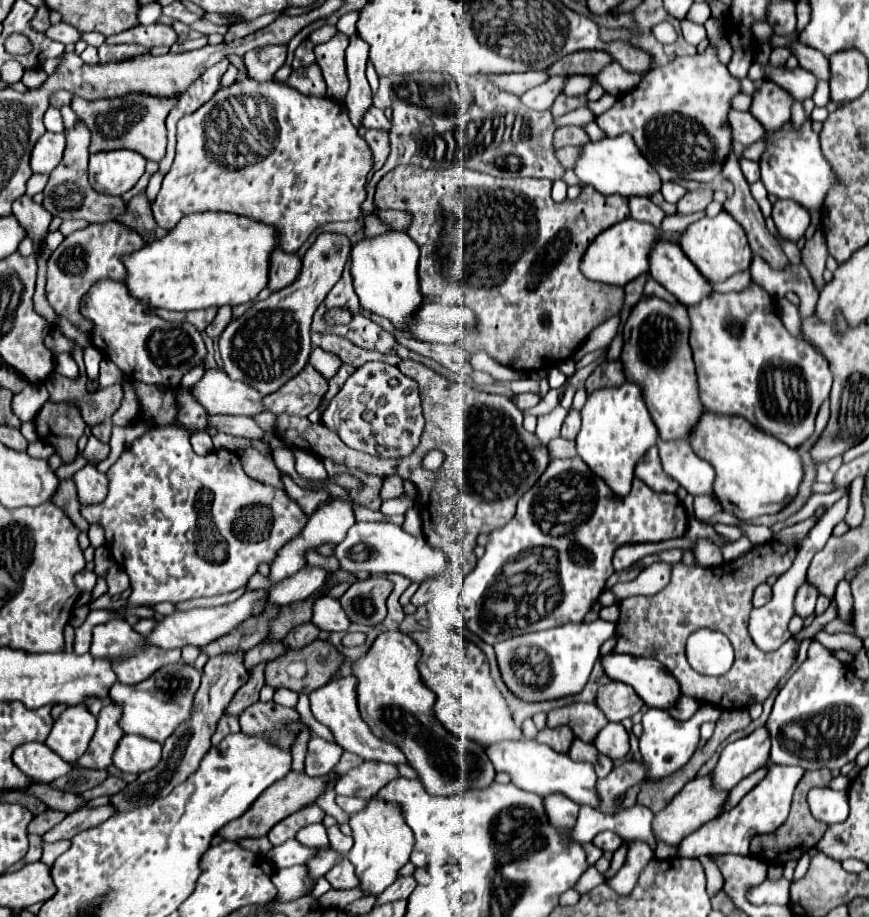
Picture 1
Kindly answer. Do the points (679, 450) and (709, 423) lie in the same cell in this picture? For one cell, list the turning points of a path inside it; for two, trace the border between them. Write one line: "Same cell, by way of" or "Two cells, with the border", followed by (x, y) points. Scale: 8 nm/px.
Two cells, with the border (688, 440), (695, 455), (710, 463), (714, 469), (715, 478), (712, 494)

